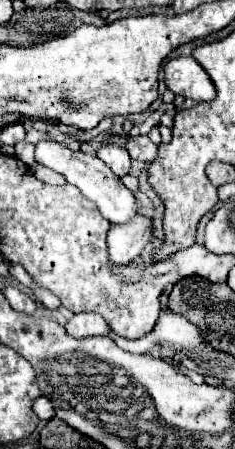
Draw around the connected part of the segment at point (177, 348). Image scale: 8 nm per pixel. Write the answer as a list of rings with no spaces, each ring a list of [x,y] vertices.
[[[165,308],[159,314],[157,324],[151,334],[147,334],[139,340],[125,340],[111,332],[111,338],[115,340],[115,344],[119,348],[123,348],[127,352],[135,352],[135,354],[145,354],[153,346],[167,348],[167,350],[171,350],[171,354],[173,354],[171,358],[177,366],[183,362],[183,358],[191,358],[195,350],[205,350],[205,348],[211,350],[211,344],[207,342],[205,334],[195,324],[191,324],[187,318],[171,312],[169,308]]]

